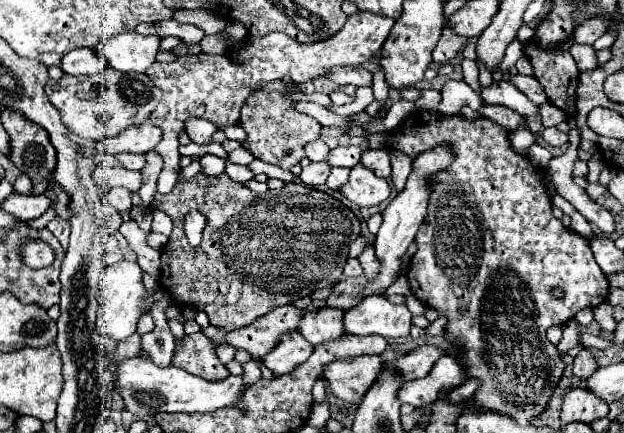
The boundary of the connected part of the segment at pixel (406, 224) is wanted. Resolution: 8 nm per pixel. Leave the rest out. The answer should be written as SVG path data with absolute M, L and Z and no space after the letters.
M443 145L419 155L419 159L413 161L413 173L407 179L403 193L399 193L395 199L391 199L387 209L383 211L383 223L381 223L381 229L375 237L375 251L377 251L377 259L381 263L381 271L377 277L373 277L365 283L365 287L361 289L361 297L383 295L387 291L387 287L399 277L401 257L405 255L407 247L413 243L419 225L423 223L423 219L427 215L427 201L429 201L429 193L431 193L429 177L441 169L447 169L447 165L451 165L451 161L453 161L453 155L451 155L449 147L443 147Z

